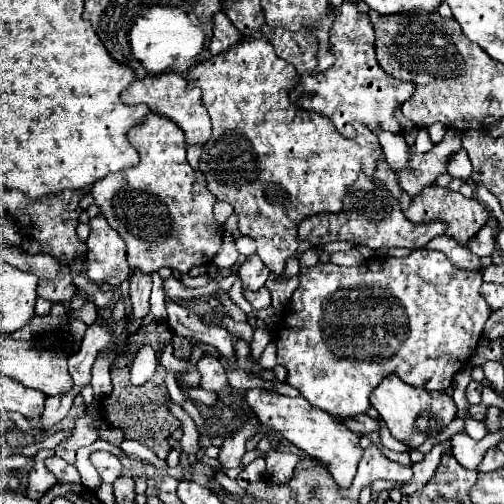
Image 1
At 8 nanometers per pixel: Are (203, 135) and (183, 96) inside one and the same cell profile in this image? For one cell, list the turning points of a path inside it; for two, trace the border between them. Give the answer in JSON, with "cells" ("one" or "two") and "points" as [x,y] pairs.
{"cells":"one","points":[[204,129],[187,121]]}

